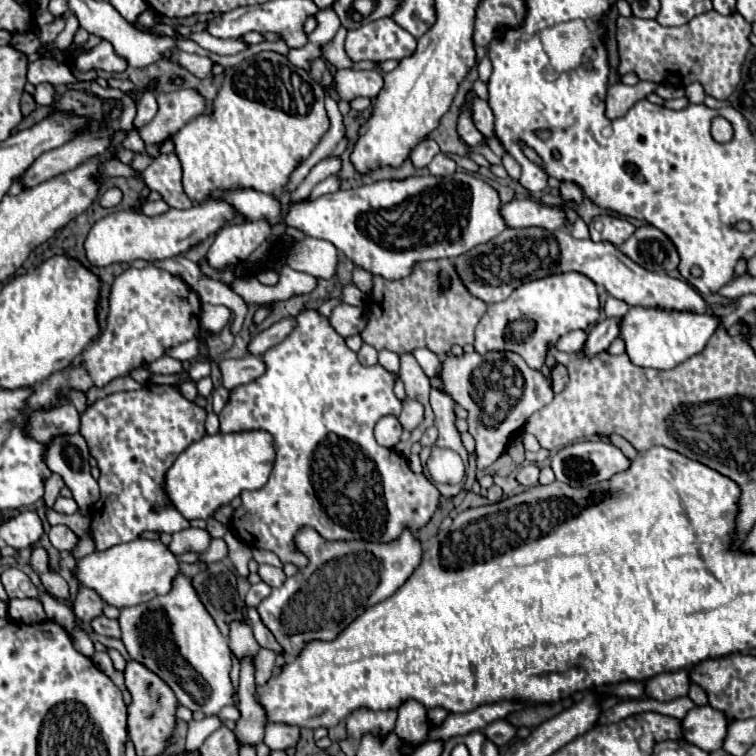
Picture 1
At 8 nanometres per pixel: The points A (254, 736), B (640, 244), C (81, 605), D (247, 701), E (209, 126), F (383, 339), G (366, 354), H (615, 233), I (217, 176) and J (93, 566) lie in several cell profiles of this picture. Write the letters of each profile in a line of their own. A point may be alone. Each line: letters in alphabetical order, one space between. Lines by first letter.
A D
B
C
E I
F
G
H
J

